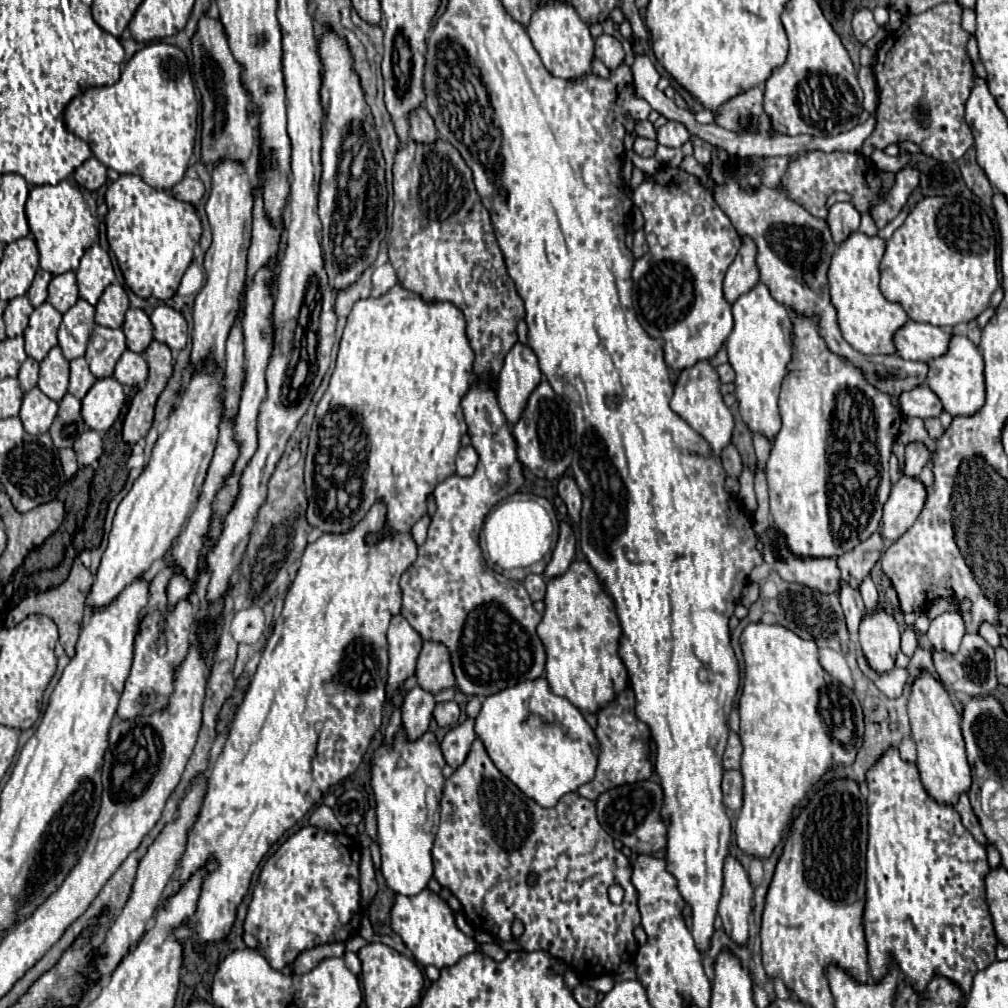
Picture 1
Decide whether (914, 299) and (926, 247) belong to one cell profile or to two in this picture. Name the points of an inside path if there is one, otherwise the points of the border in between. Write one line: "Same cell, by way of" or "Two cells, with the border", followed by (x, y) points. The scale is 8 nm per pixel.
Same cell, by way of (925, 291)

